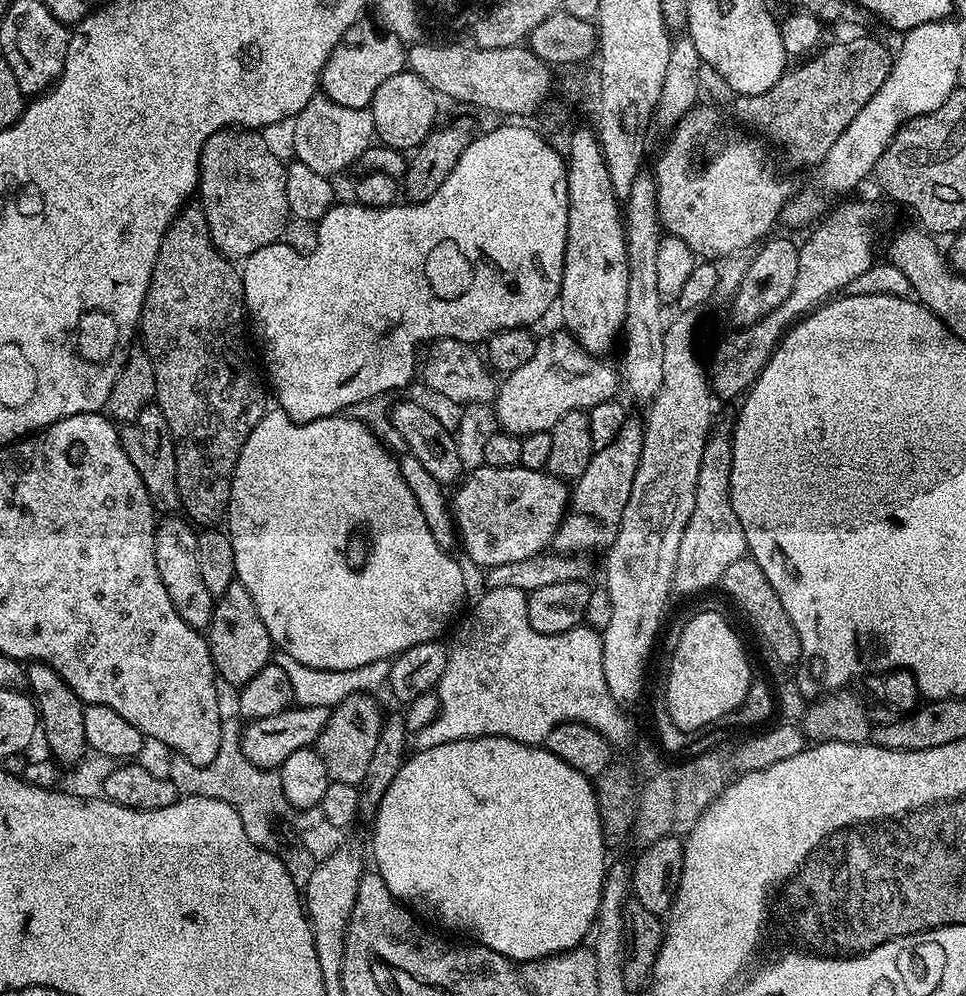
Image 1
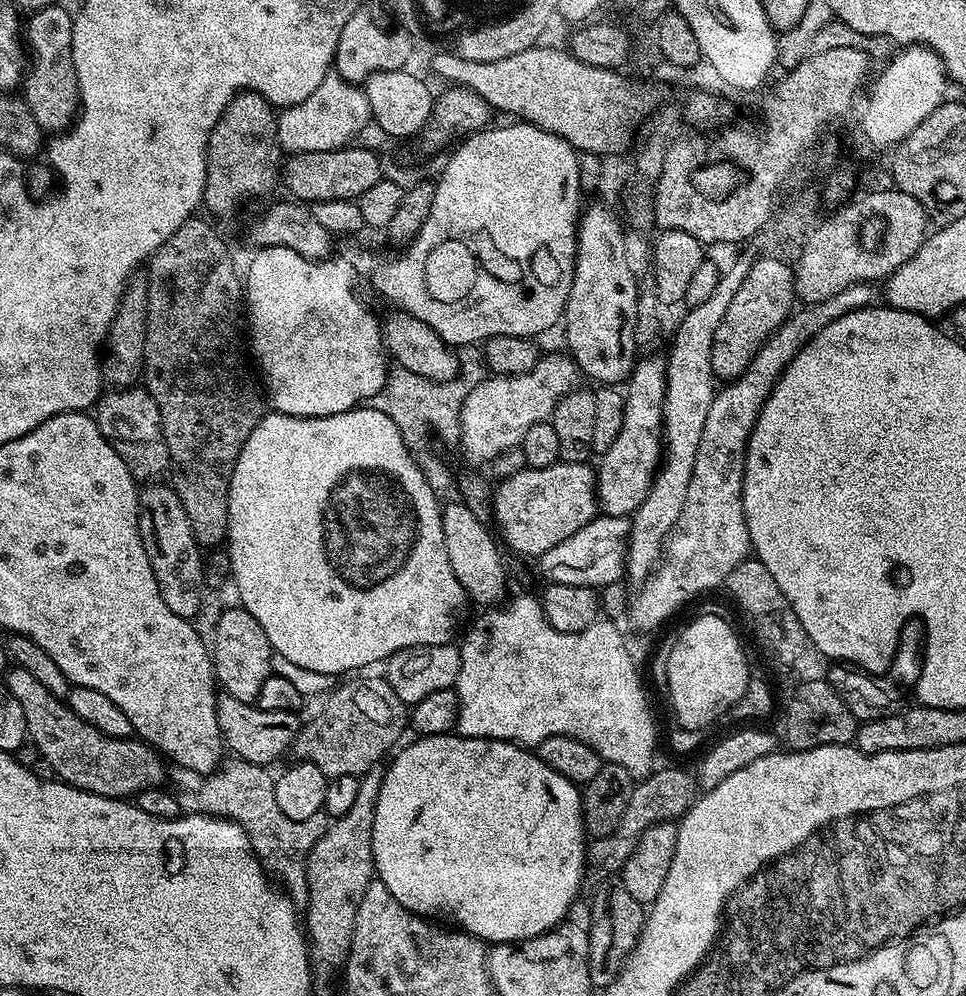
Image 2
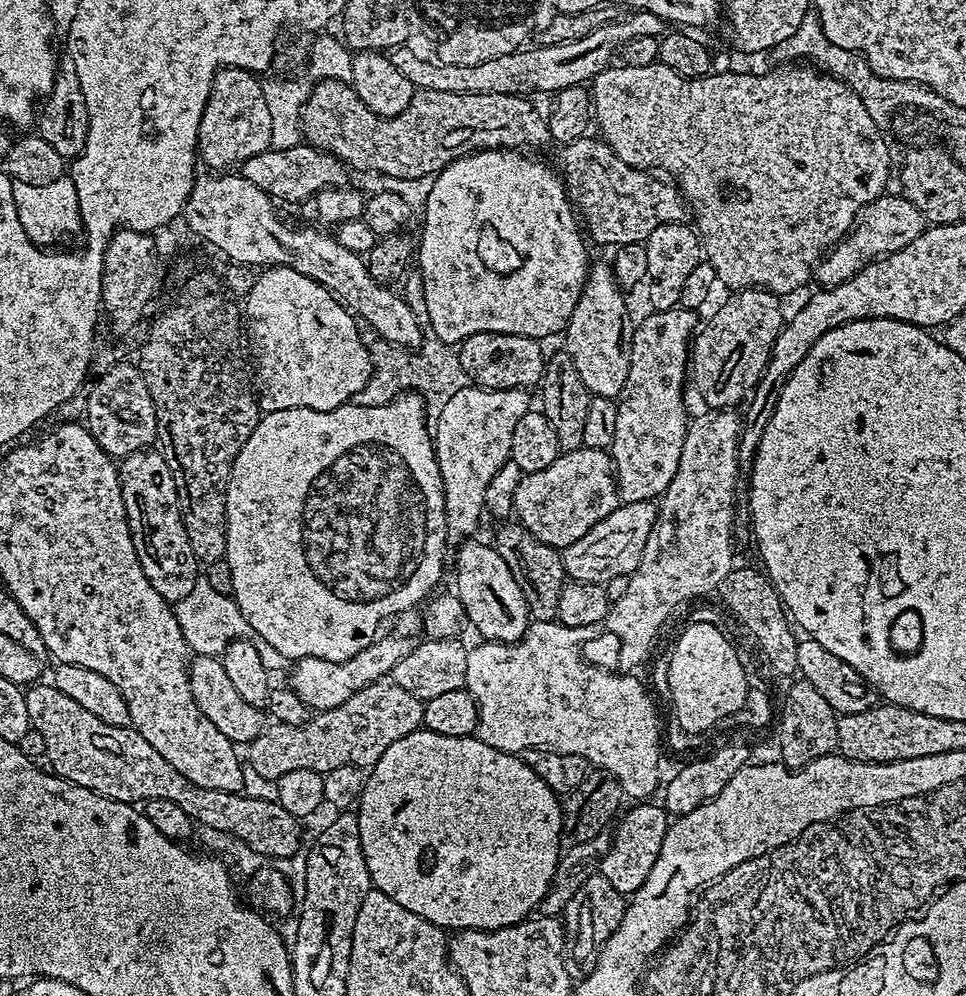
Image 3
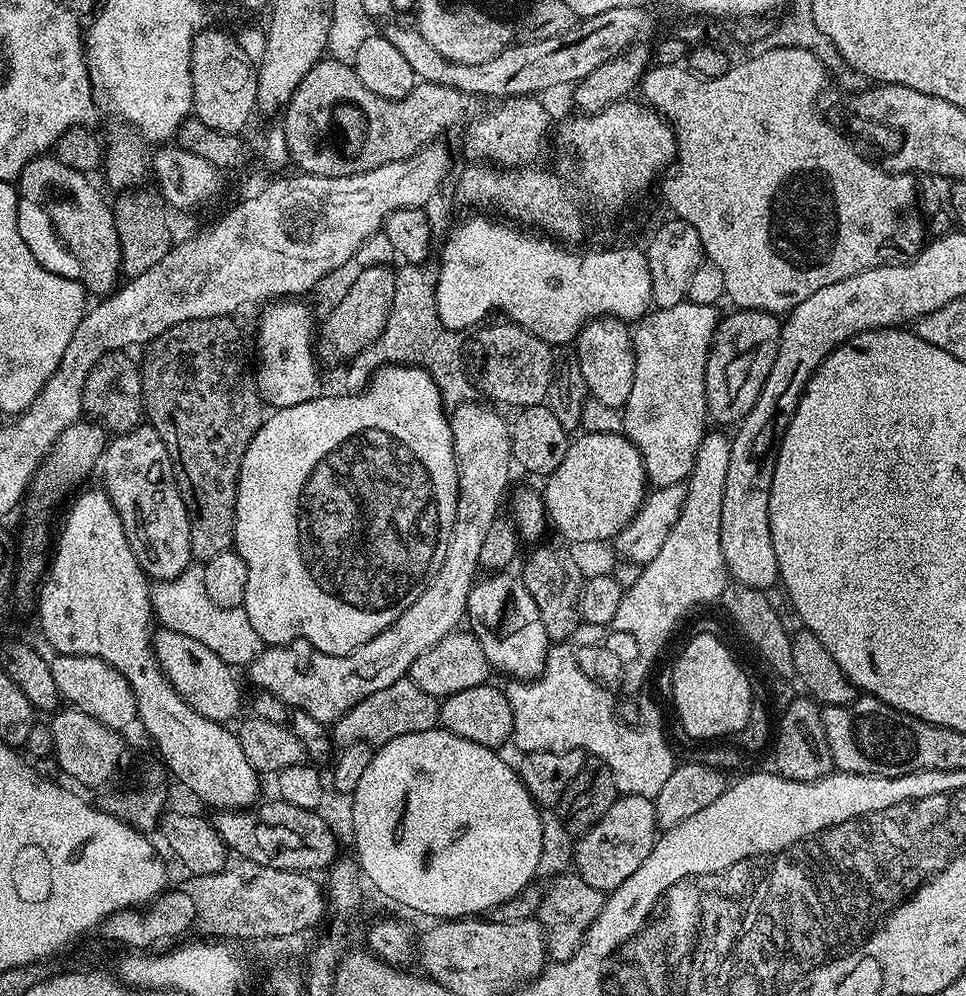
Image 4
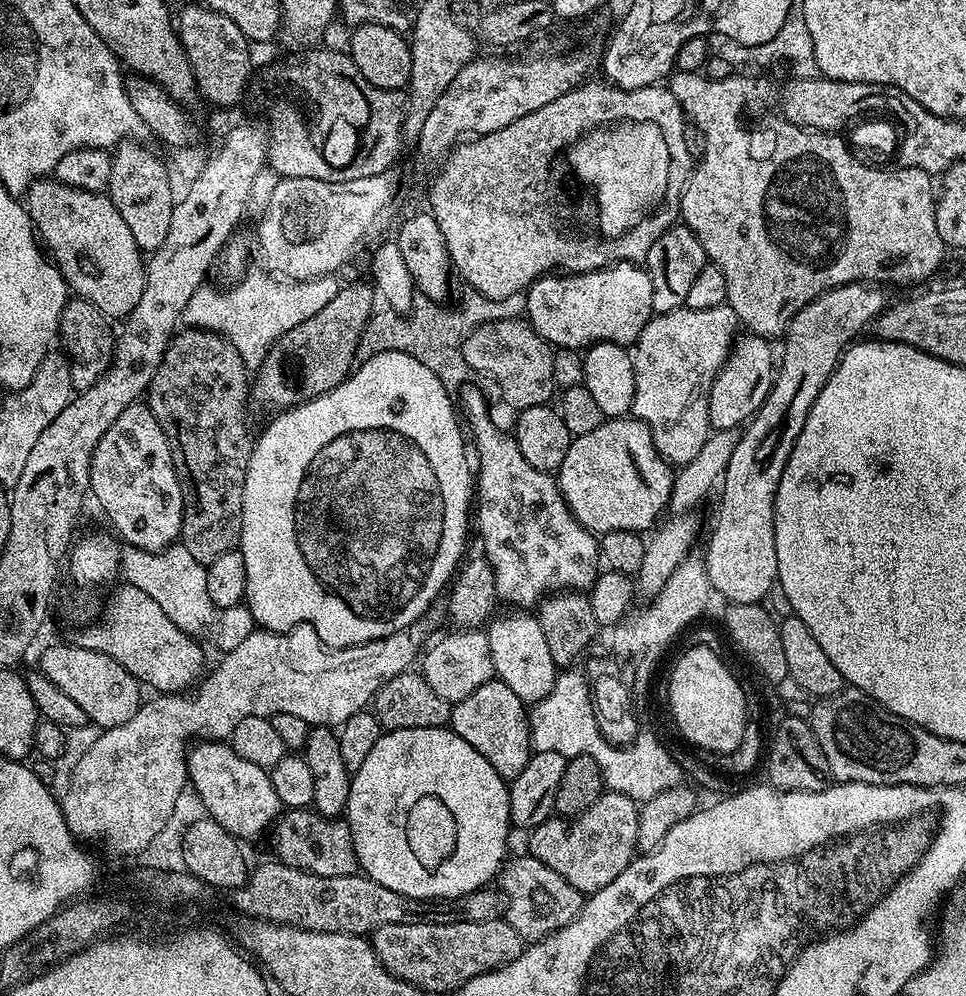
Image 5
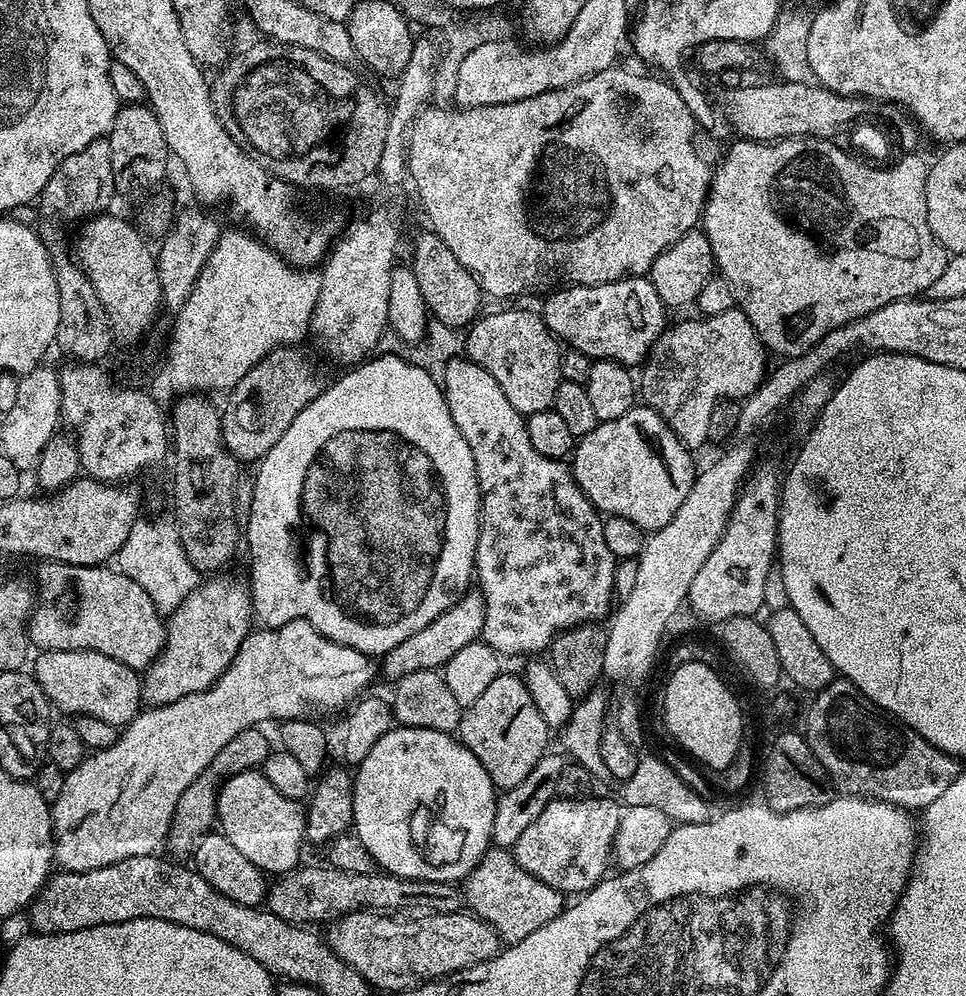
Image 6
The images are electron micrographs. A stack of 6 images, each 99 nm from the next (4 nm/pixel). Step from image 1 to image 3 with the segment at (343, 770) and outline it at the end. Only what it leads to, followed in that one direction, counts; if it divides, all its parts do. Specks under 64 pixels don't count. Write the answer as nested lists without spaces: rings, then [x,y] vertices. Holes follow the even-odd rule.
[[[391,678],[376,680],[370,686],[358,690],[358,694],[350,694],[350,698],[342,702],[342,706],[334,706],[325,712],[316,712],[312,719],[302,726],[269,723],[264,732],[258,734],[258,738],[254,738],[247,744],[246,764],[247,767],[258,770],[262,778],[274,781],[282,778],[282,774],[290,774],[290,770],[314,770],[326,773],[330,770],[338,770],[338,766],[347,764],[368,770],[378,762],[378,758],[382,758],[382,754],[386,754],[388,747],[398,742],[398,738],[406,738],[406,734],[421,731],[423,723],[424,701],[402,690],[402,686],[398,686],[398,682],[394,682]]]

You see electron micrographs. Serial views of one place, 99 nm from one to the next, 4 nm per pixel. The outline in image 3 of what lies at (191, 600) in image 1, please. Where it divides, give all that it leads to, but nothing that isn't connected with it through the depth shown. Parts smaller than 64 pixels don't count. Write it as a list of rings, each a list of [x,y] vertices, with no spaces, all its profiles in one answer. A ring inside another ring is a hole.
[[[160,450],[135,452],[123,457],[119,469],[122,482],[122,502],[126,502],[126,518],[130,526],[130,534],[134,538],[138,562],[146,578],[150,578],[150,586],[154,586],[154,590],[158,590],[158,594],[162,594],[162,598],[169,602],[186,598],[193,590],[198,577],[198,571],[196,571],[198,561],[188,541],[184,514],[180,510],[178,490],[174,482],[174,474],[168,465],[168,459]]]

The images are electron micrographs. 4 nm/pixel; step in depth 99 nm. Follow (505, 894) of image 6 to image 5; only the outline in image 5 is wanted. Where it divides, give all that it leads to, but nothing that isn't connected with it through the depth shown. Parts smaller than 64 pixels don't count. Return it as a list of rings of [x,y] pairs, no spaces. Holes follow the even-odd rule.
[[[531,854],[523,855],[513,855],[501,868],[498,887],[508,899],[508,924],[514,926],[514,930],[518,930],[525,941],[535,942],[562,930],[575,916],[579,916],[584,909],[586,896],[585,893],[574,890],[574,886],[570,886],[570,882],[566,882],[562,874],[538,862],[538,858]]]

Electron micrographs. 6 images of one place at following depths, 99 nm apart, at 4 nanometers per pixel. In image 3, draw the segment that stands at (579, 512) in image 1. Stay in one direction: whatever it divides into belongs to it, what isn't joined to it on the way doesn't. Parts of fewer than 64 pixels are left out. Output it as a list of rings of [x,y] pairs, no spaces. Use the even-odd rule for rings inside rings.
[[[677,306],[665,312],[652,310],[647,314],[649,316],[632,329],[630,374],[626,374],[626,386],[618,397],[618,423],[610,449],[616,487],[621,501],[626,503],[655,501],[664,495],[671,480],[678,474],[690,421],[690,413],[684,405],[684,380],[686,384],[690,376],[690,345],[698,328],[697,313],[691,308]]]

